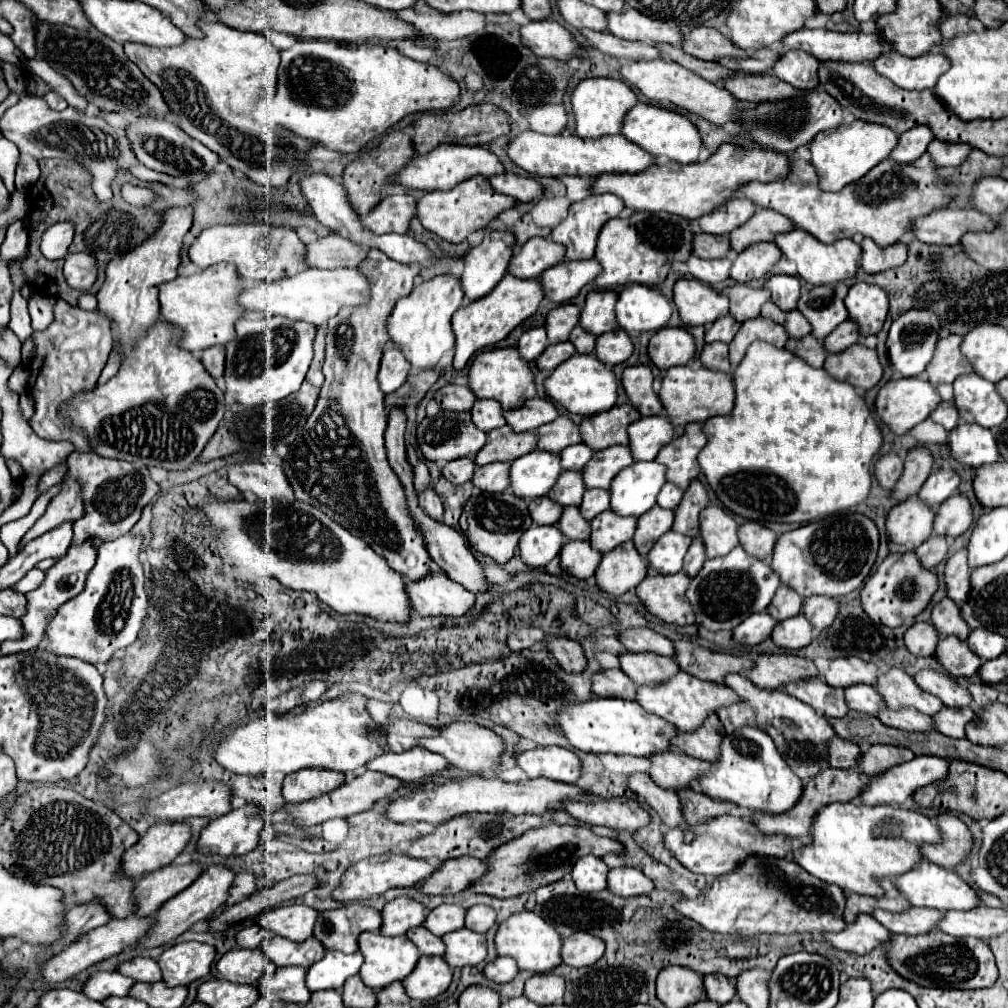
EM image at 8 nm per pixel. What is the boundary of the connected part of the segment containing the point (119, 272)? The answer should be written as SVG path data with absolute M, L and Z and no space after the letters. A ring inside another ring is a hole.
M172 207L162 213L160 227L146 241L106 265L106 279L98 291L98 309L114 321L114 337L126 353L136 337L158 321L158 285L176 279L182 237L194 221L192 207Z

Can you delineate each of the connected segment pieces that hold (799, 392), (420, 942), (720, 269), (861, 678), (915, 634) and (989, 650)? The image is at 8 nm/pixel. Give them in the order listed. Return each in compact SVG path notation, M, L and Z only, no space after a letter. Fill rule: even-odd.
M754 341L754 345L750 345L750 349L746 351L746 357L742 359L742 365L738 365L738 369L734 373L734 387L736 387L736 405L734 405L732 413L722 415L722 417L712 417L712 419L704 421L702 429L708 437L708 443L700 451L700 457L698 457L700 467L702 467L710 487L714 489L714 493L718 495L718 499L724 503L726 509L730 509L732 513L738 513L746 519L760 521L760 523L770 523L770 521L810 523L810 521L824 519L824 517L828 517L836 511L850 509L850 507L862 503L868 497L870 483L872 483L870 465L872 465L874 457L878 455L878 451L882 447L882 431L880 431L876 419L872 417L872 413L868 411L868 405L866 405L864 397L856 391L856 387L852 387L846 381L838 381L838 379L830 377L826 373L826 369L810 367L804 359L796 357L786 347L778 349L776 345L770 345L770 343L764 343L764 341Z
M424 925L410 929L406 935L410 937L410 941L414 941L418 945L422 955L442 955L444 957L444 953L446 953L444 941L440 937L436 937L434 933L430 933Z
M694 255L688 257L688 261L674 261L672 263L672 271L678 275L686 275L686 277L694 277L702 283L714 285L720 281L728 279L730 273L730 265L732 259L730 257L720 257L720 259L698 259Z
M838 657L830 661L830 667L826 673L822 673L824 681L832 687L846 687L856 683L868 683L874 685L878 675L878 669L874 663L866 663L858 657Z
M916 623L904 635L904 643L908 651L918 657L932 657L938 647L938 641L940 641L940 635L930 623Z
M974 629L966 641L970 649L974 649L974 653L978 653L978 657L984 661L1000 657L1006 649L1006 637L988 629Z

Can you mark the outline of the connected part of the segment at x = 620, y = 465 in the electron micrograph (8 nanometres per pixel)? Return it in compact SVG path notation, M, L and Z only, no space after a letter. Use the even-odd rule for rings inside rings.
M614 445L602 451L596 451L590 459L590 465L582 471L586 487L598 487L598 489L610 489L612 479L628 465L634 463L632 451L624 445Z

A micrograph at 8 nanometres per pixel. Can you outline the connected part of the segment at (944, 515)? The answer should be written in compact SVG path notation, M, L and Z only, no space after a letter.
M956 493L954 497L950 497L950 501L944 501L936 511L934 533L944 537L960 537L972 527L972 523L974 523L974 513L968 497Z

